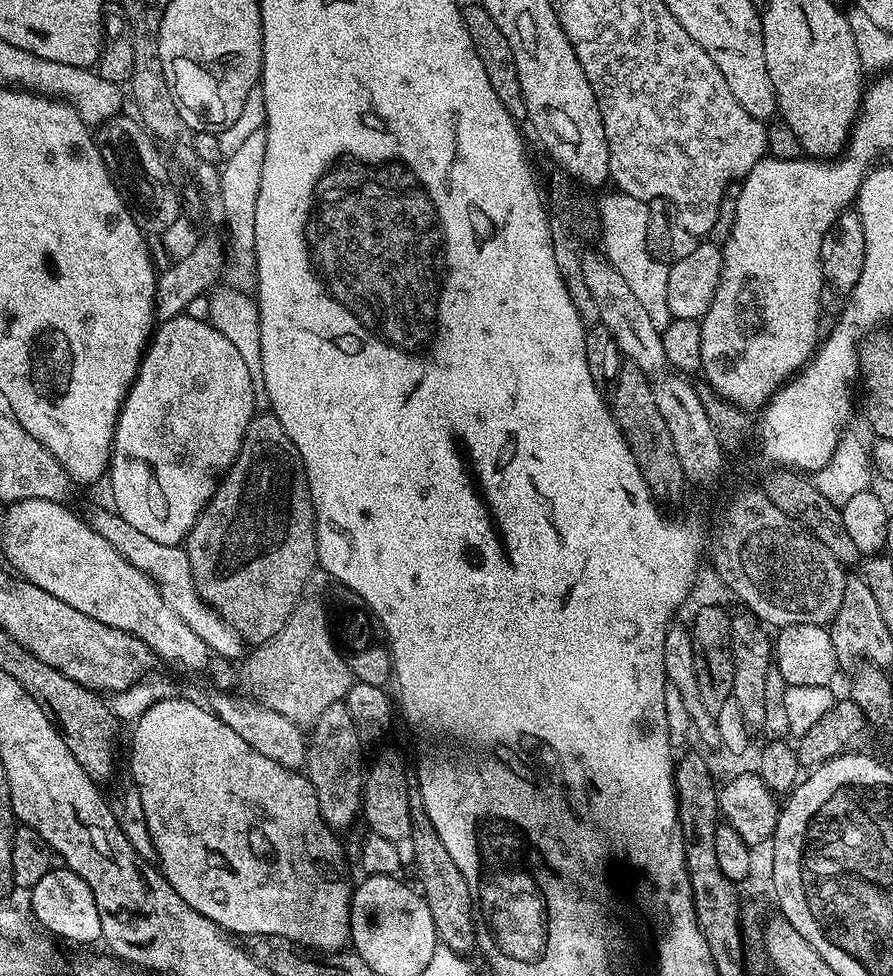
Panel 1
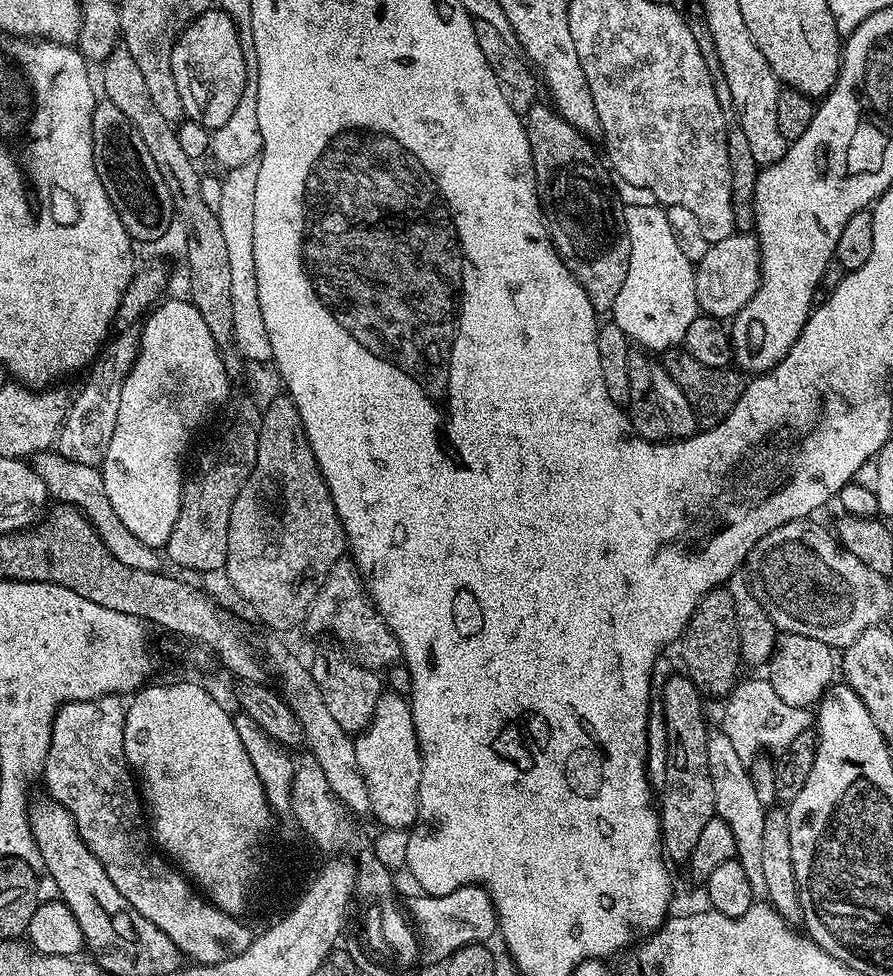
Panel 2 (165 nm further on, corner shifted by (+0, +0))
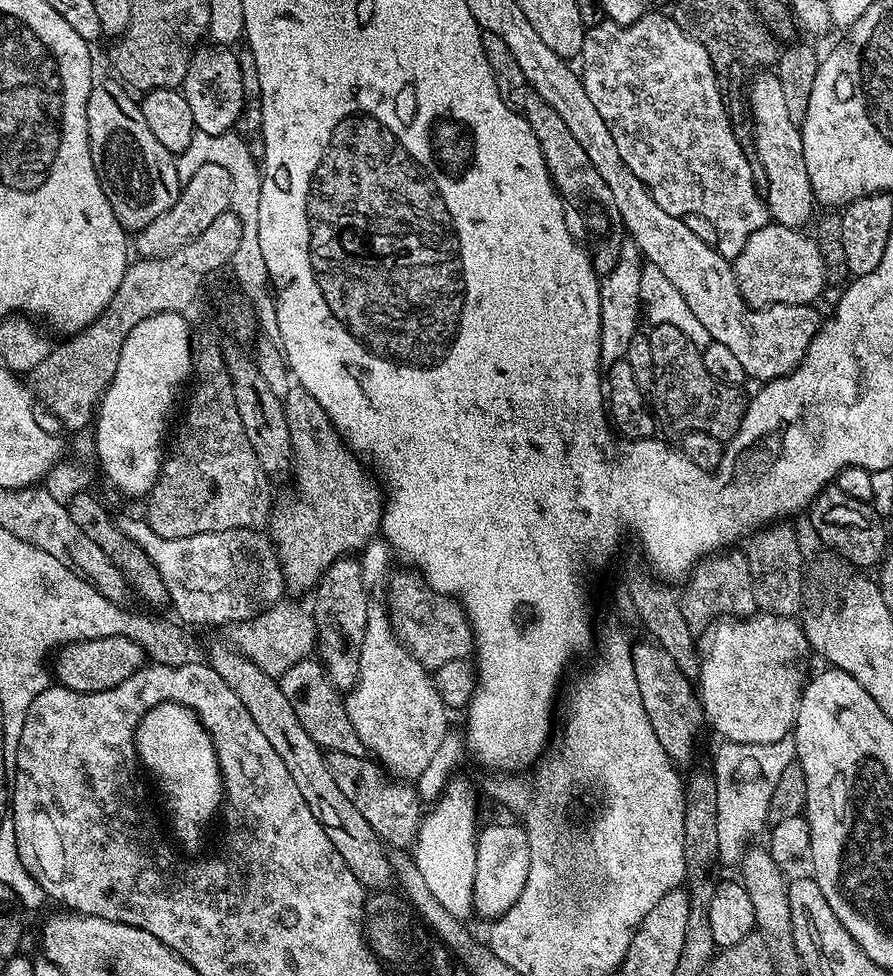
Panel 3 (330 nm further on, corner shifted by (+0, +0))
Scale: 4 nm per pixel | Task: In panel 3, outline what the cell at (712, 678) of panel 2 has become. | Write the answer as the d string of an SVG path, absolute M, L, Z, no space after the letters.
M725 550L715 556L705 556L687 577L684 592L679 593L682 618L694 634L707 633L721 618L743 618L757 611L750 562L743 551Z

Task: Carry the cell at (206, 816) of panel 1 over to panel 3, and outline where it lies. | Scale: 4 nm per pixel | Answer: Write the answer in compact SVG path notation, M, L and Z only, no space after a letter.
M165 702L154 706L141 718L140 725L136 727L136 755L143 771L147 775L149 772L156 779L156 784L168 803L168 824L176 835L175 843L181 849L198 847L200 839L204 836L204 824L210 823L212 815L221 811L224 799L224 780L220 776L216 751L210 734L202 726L200 719L184 704Z

